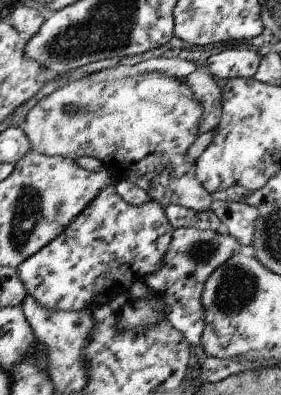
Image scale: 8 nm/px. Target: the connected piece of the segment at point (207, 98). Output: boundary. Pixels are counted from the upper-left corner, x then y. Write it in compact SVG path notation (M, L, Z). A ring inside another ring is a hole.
M203 65L192 71L186 77L186 83L192 87L193 96L203 107L203 117L199 124L200 135L203 132L214 130L221 116L220 82L203 70Z

